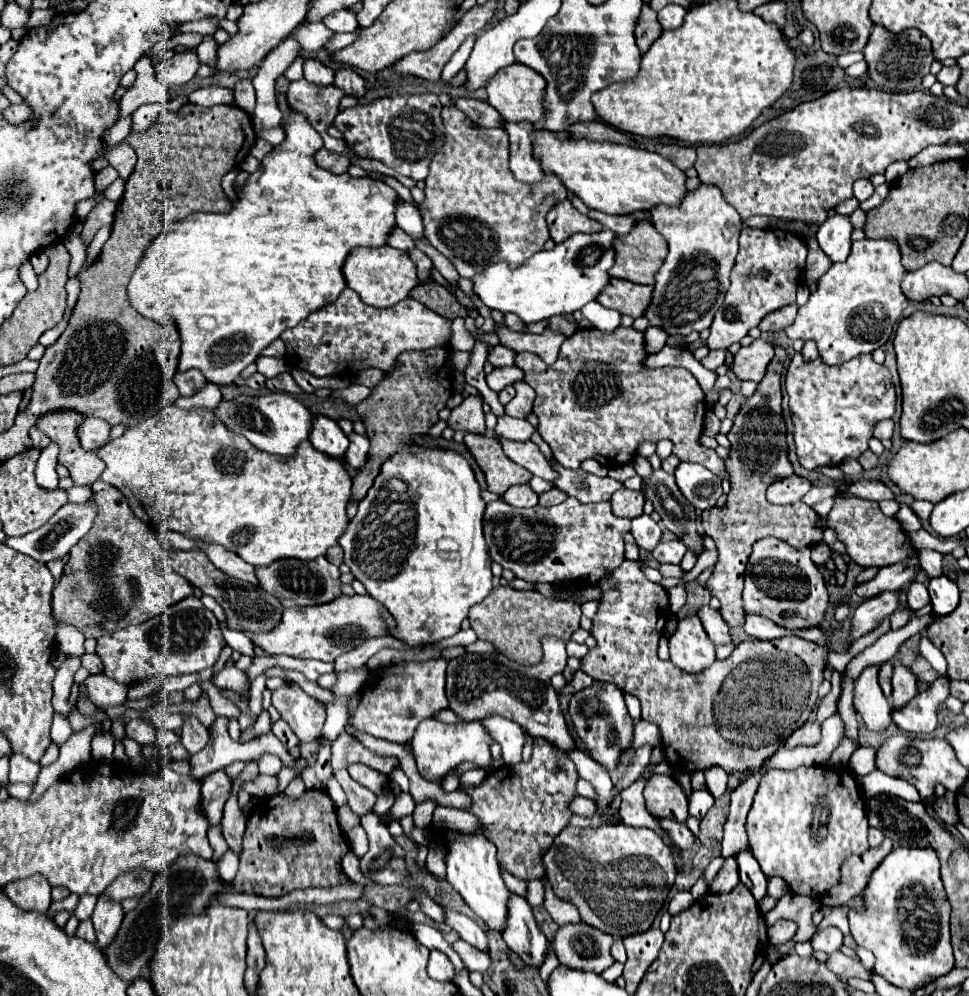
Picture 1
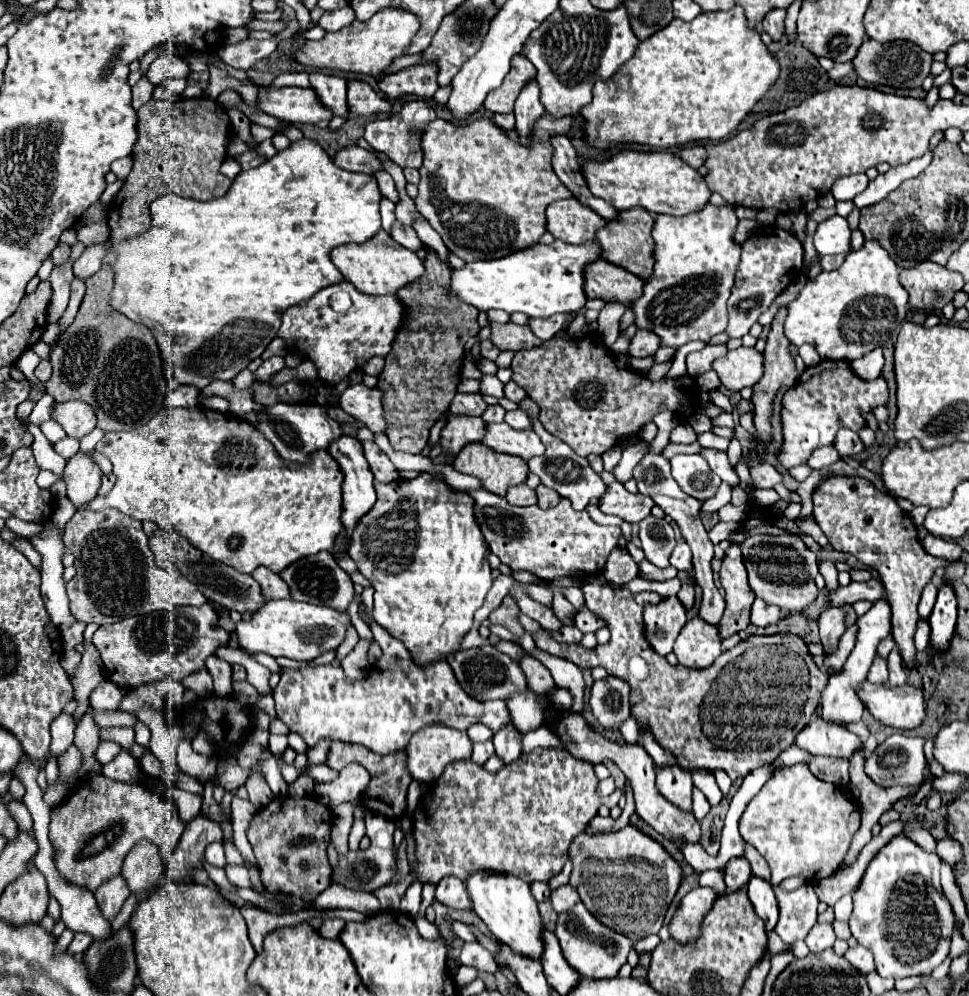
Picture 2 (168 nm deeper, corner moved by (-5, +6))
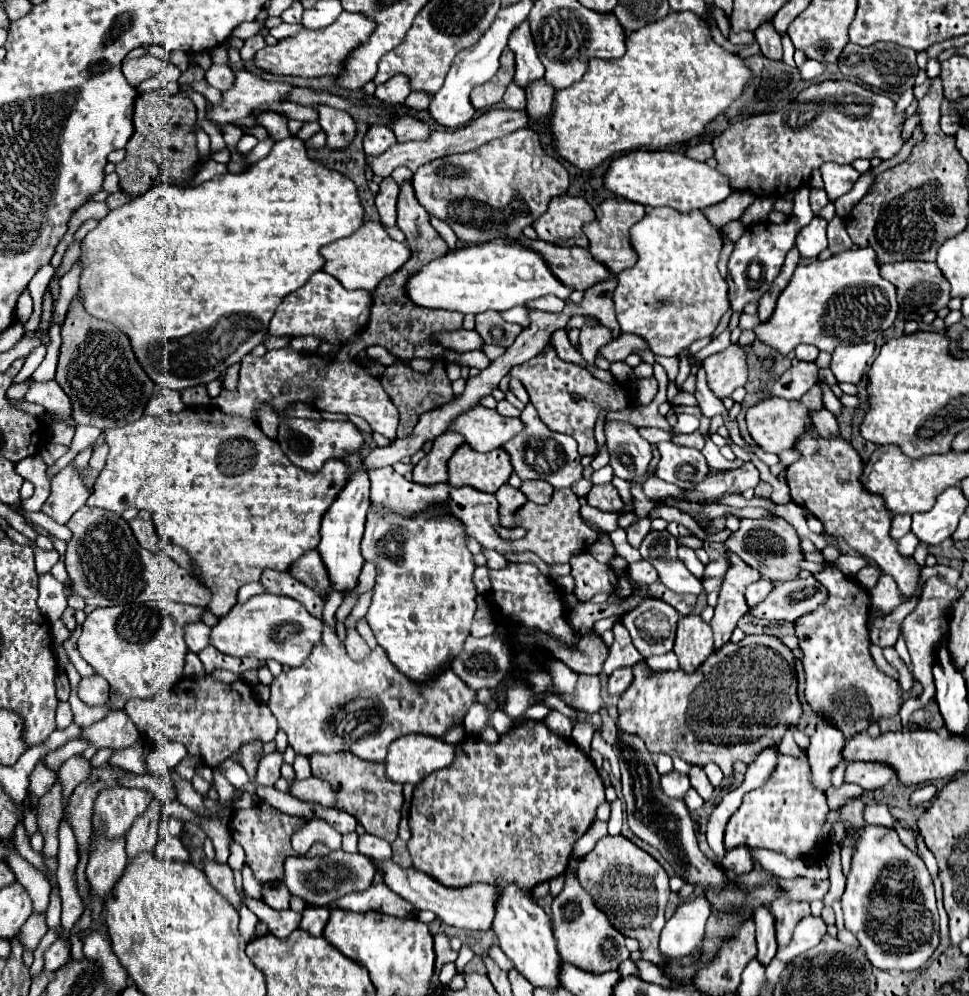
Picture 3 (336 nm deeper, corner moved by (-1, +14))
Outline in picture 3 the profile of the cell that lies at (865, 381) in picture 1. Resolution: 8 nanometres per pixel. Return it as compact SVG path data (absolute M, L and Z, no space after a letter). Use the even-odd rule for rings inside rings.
M816 382L800 400L786 400L786 398L780 398L780 396L770 396L770 398L758 402L756 406L752 406L746 412L748 432L764 452L780 454L782 450L792 448L804 432L810 432L810 434L818 436L818 428L814 426L814 422L810 418L810 412L822 410L822 408L824 408L822 382Z

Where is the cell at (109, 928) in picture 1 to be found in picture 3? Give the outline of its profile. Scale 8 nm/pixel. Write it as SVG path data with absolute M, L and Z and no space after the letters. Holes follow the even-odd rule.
M124 838L118 840L100 840L98 850L90 854L86 878L92 886L92 894L100 900L110 894L112 886L120 880L124 868L126 868L126 852L124 852Z

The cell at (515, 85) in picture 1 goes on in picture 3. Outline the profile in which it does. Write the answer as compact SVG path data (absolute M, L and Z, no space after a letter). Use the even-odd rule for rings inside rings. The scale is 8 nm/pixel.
M506 48L502 52L502 58L500 58L500 70L498 70L498 74L490 82L486 82L486 84L478 86L476 90L472 90L472 94L470 94L470 100L472 100L476 110L492 108L492 106L496 106L502 100L508 84L514 78L514 66L516 66L514 52L510 48Z

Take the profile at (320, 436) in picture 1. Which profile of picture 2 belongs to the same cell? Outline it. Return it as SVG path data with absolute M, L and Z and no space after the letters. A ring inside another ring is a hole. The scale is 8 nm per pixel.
M338 438L328 452L334 456L344 474L342 532L346 538L346 548L350 546L350 558L374 586L374 620L408 648L418 666L428 666L430 662L438 662L444 656L458 652L462 638L472 628L474 612L484 604L484 596L492 586L490 566L486 560L488 546L478 524L474 522L472 498L464 492L454 492L446 482L438 482L430 474L420 474L418 478L400 482L398 486L382 486L376 482L374 490L374 478L364 458L362 444L356 438Z

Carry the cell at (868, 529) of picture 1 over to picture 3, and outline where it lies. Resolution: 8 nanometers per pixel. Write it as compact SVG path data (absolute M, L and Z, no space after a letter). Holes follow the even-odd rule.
M804 434L796 448L802 450L802 458L788 466L792 502L808 508L824 524L824 530L830 536L844 538L852 550L874 560L884 574L890 574L896 580L902 602L910 602L920 586L920 566L912 556L902 556L898 552L898 540L890 536L892 514L882 506L882 498L862 490L860 476L864 462L858 452L842 436L828 440Z

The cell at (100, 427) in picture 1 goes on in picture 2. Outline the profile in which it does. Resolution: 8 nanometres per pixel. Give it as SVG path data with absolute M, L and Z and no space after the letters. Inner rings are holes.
M54 402L52 418L58 420L64 432L74 438L82 438L96 428L94 410L82 402Z

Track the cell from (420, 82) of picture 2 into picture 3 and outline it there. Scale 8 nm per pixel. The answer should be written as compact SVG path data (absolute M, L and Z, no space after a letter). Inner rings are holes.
M396 74L388 82L376 86L374 96L380 98L382 102L390 104L390 106L398 106L398 104L404 104L404 100L410 96L410 92L412 92L410 80L404 74Z

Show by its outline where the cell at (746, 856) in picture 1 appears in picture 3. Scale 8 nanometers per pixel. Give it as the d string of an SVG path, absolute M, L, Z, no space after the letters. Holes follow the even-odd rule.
M758 906L754 908L754 922L756 922L756 942L758 942L758 960L768 966L768 962L776 956L776 936L774 936L774 916L770 908Z

